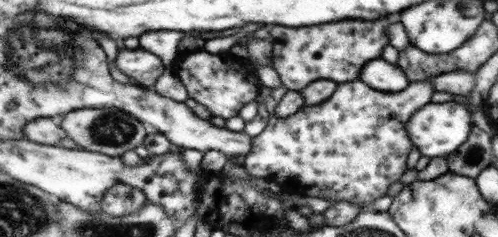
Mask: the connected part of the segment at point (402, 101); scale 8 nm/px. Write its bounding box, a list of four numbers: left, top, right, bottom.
[244,79,436,209]

